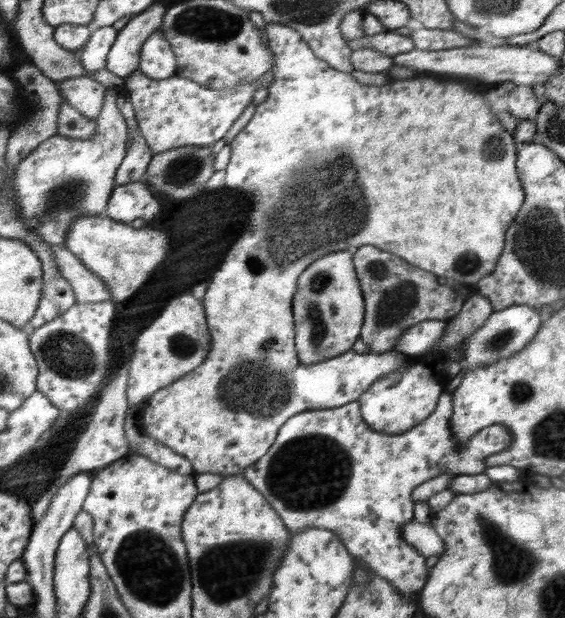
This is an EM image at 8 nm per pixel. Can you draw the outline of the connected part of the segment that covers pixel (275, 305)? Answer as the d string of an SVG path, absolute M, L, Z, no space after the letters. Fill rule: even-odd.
M268 21L266 22L265 31L269 40L269 47L275 54L275 63L271 69L273 83L268 87L269 93L266 100L256 106L252 120L246 124L242 131L236 134L229 144L231 146L231 155L225 168L226 172L224 172L226 174L224 184L228 188L232 188L232 190L236 190L236 187L238 187L238 190L243 192L243 195L250 201L252 206L250 207L250 212L248 212L242 234L230 247L219 269L209 280L208 288L202 301L207 318L207 327L212 336L212 348L210 348L204 363L188 374L178 377L172 385L158 390L146 401L148 406L144 406L144 414L150 416L150 424L144 422L143 430L148 433L148 436L157 438L160 444L171 448L176 454L188 458L188 461L192 462L195 474L242 474L244 469L264 457L264 454L272 446L280 426L295 414L314 409L331 409L347 405L348 402L358 400L379 378L387 376L387 374L395 372L399 368L408 367L406 356L396 351L382 354L360 354L360 352L348 350L345 354L338 354L336 358L328 358L325 362L316 362L316 365L300 364L295 346L296 334L294 333L292 295L296 292L298 275L304 269L307 269L312 262L334 251L353 251L360 248L360 246L372 245L377 246L384 252L395 254L422 270L437 274L438 277L444 276L452 283L474 285L496 268L498 259L502 254L502 248L504 248L504 238L506 230L508 230L508 224L512 224L514 216L518 214L518 210L520 210L525 199L525 192L516 170L517 152L519 147L522 147L522 144L516 144L511 133L504 130L504 127L500 125L500 121L496 119L496 115L491 113L491 107L487 105L486 96L478 92L472 92L470 84L460 84L460 82L450 82L450 80L442 82L442 80L434 80L430 76L424 76L387 82L383 86L362 85L352 77L352 73L336 70L317 56L314 56L310 47L305 43L303 36L285 24ZM340 112L344 114L342 122L346 124L344 128L338 128L338 134L334 136L340 144L332 144L334 140L324 140L324 142L320 142L320 146L322 146L320 150L316 150L316 148L310 150L310 160L308 160L308 154L304 158L300 148L298 148L298 142L300 142L298 134L304 134L304 132L320 134L318 126L322 122L332 122L334 114L340 114ZM284 148L296 148L298 152L296 150L294 150L294 154L290 152L290 158L286 160L286 164L292 164L290 166L292 172L290 172L290 178L286 176L286 184L282 180L282 188L278 188L274 174L276 174L276 164L282 164L282 150ZM266 164L268 164L268 172L266 172L266 168L256 168L254 178L252 178L252 166L266 166Z

